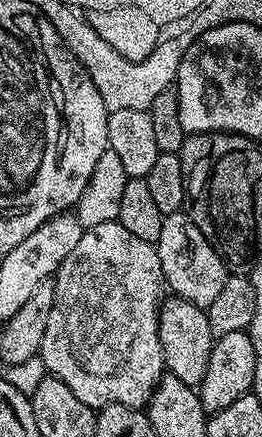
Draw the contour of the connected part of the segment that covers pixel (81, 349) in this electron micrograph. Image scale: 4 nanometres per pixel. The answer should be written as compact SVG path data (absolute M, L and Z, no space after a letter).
M118 220L97 224L84 229L77 248L73 248L73 252L69 252L69 256L65 256L65 260L59 265L53 277L55 280L55 303L53 304L53 312L49 312L49 324L45 324L45 340L41 340L41 348L38 353L38 357L43 359L48 375L52 378L60 378L65 384L69 384L69 389L77 395L77 400L82 400L92 408L102 408L109 404L125 404L136 408L146 407L147 401L153 396L155 385L159 383L165 373L161 336L159 335L159 308L165 297L165 279L161 272L158 249L152 243L140 240L138 236L133 236L133 232L129 232L129 228L125 228Z

